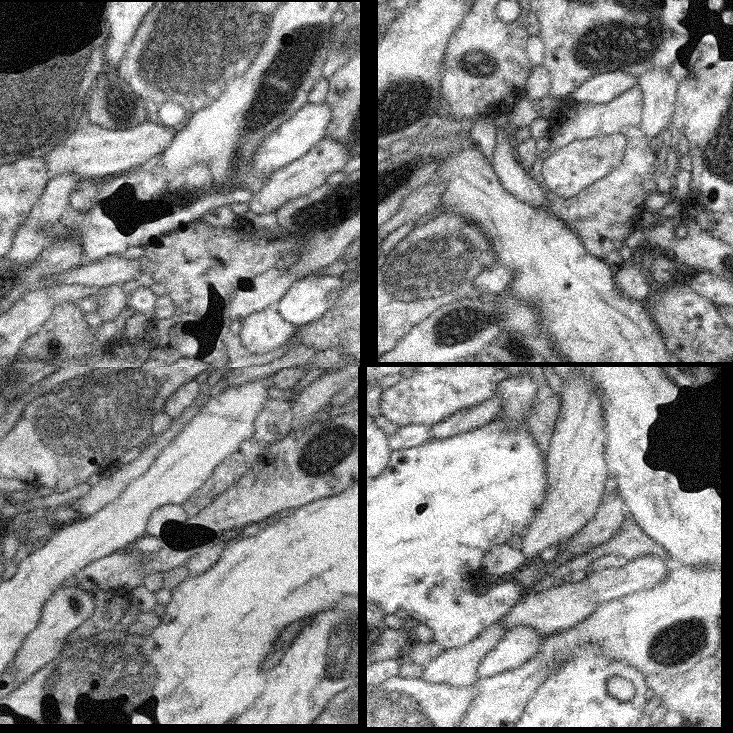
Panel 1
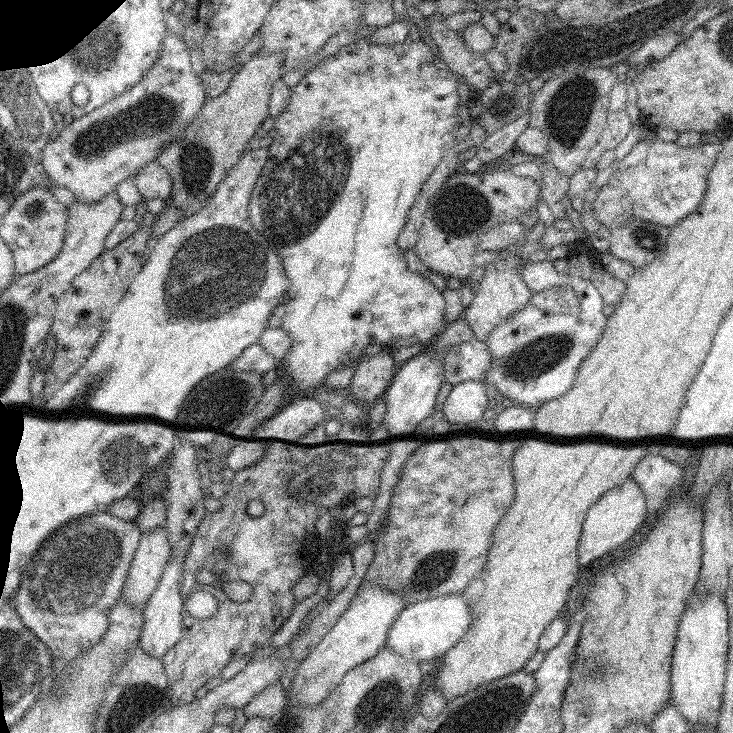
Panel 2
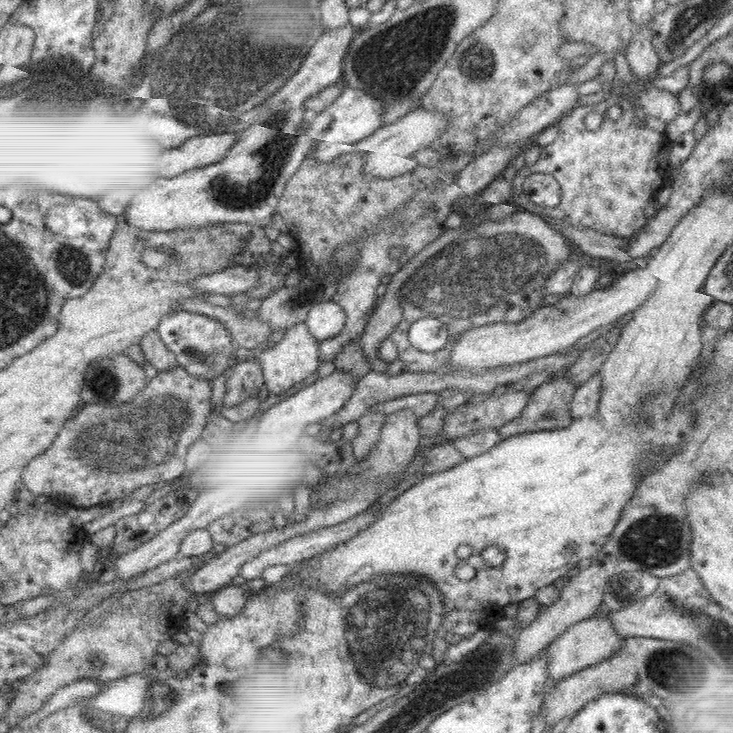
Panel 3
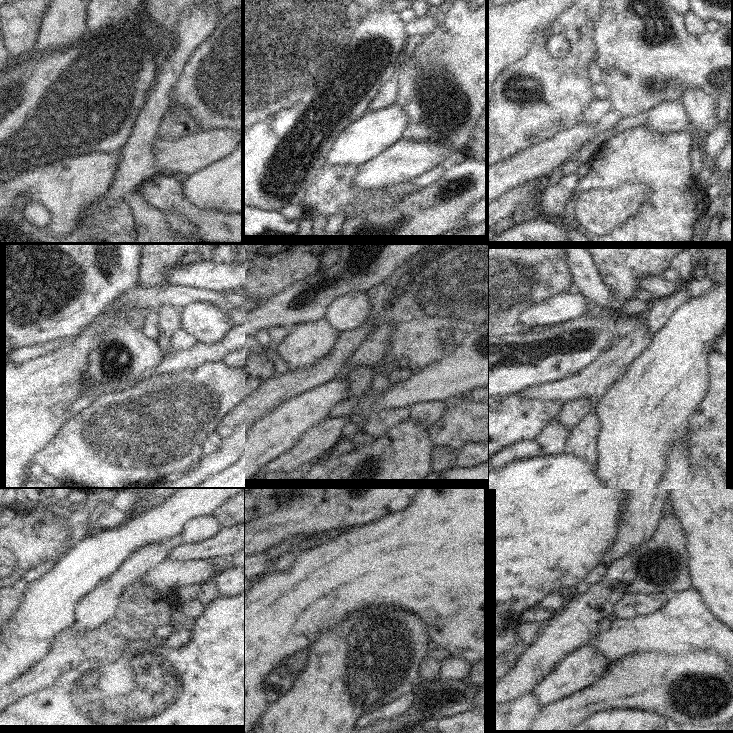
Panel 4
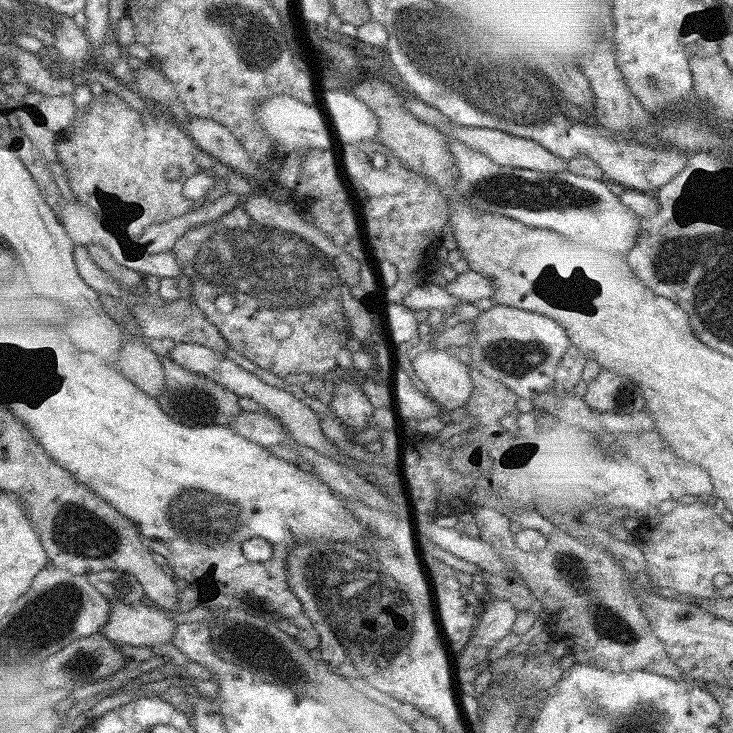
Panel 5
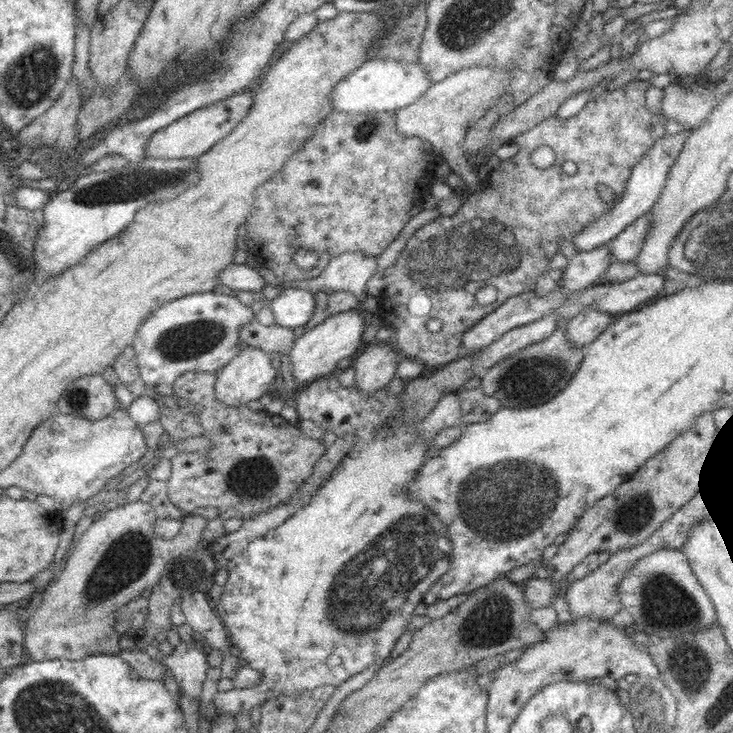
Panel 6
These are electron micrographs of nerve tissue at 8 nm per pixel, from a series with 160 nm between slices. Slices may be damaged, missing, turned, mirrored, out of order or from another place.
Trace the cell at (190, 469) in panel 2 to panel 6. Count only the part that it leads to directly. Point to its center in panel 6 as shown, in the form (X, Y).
(584, 329)

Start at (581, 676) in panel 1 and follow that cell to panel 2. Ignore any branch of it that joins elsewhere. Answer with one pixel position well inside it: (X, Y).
(107, 33)

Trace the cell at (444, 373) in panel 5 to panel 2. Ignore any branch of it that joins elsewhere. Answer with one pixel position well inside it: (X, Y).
(501, 290)

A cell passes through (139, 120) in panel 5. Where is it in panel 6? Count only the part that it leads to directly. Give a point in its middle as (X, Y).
(459, 268)

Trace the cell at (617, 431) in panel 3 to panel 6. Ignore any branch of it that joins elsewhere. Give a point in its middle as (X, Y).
(509, 485)

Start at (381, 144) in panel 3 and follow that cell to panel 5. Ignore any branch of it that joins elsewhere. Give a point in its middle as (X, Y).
(296, 127)

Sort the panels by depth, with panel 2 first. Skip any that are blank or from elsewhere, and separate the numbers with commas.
2, 6, 5, 3, 4, 1

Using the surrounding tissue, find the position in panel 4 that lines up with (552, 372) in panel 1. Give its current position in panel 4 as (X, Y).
(596, 420)

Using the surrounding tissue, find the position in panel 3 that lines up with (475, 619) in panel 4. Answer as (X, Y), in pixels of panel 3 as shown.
(479, 606)

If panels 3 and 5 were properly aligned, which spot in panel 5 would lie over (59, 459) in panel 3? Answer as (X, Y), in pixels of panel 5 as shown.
(674, 458)

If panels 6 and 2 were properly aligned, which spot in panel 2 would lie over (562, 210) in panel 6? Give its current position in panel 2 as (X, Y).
(239, 546)

